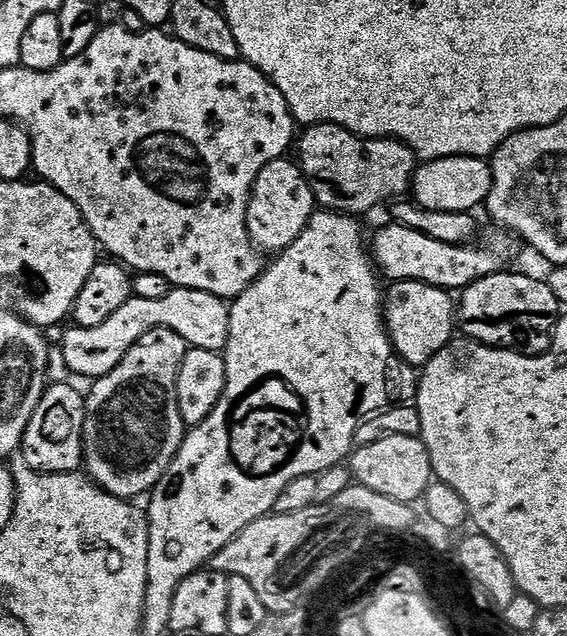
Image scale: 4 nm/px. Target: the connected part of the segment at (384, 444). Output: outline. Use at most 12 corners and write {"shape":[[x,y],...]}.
{"shape":[[419,436],[351,453],[355,483],[415,505],[434,482]]}

